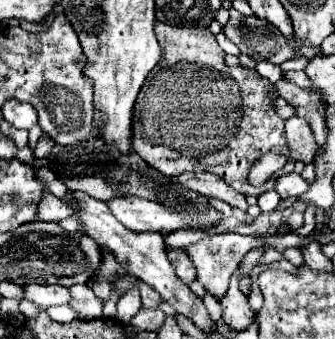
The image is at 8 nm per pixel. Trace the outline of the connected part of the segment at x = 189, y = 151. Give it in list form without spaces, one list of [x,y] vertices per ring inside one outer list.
[[[158,23],[158,43],[162,47],[162,59],[160,63],[150,71],[146,77],[136,105],[132,113],[132,147],[134,151],[144,157],[154,169],[162,171],[168,177],[176,177],[182,173],[192,171],[212,171],[218,173],[226,183],[230,183],[236,191],[244,195],[262,195],[264,191],[270,191],[274,187],[272,177],[262,187],[248,185],[248,171],[256,159],[260,159],[264,153],[280,153],[288,159],[282,173],[294,171],[294,159],[290,157],[286,137],[284,137],[284,119],[276,113],[274,105],[270,105],[268,91],[272,91],[272,99],[278,97],[278,91],[274,83],[260,77],[254,69],[248,67],[228,67],[224,63],[224,51],[218,47],[216,37],[208,27],[190,29],[190,27],[172,27],[166,23]]]

